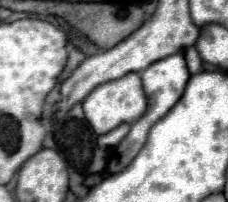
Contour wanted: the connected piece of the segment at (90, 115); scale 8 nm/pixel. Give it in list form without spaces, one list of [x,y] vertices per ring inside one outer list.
[[[130,72],[118,80],[110,80],[104,82],[100,86],[96,86],[86,98],[84,98],[84,114],[86,120],[90,122],[90,126],[94,128],[96,134],[108,134],[110,130],[114,130],[120,124],[134,124],[144,112],[146,112],[146,94],[142,90],[142,80],[136,72]]]

